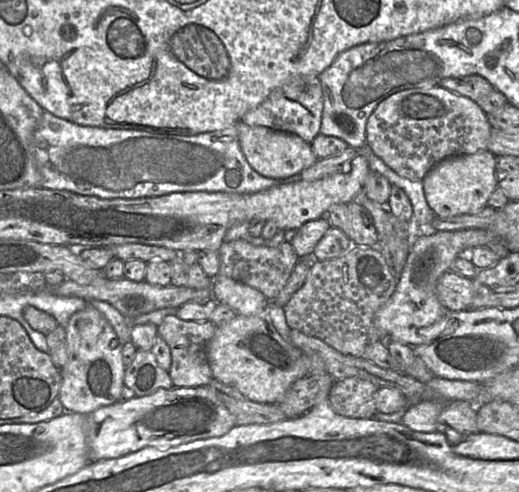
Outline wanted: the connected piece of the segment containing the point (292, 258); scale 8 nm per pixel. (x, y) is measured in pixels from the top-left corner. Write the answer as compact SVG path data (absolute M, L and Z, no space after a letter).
M238 239L223 242L218 249L220 258L219 275L223 275L259 290L269 301L274 300L286 285L290 274L299 260L291 243L283 241L275 247L255 246Z

